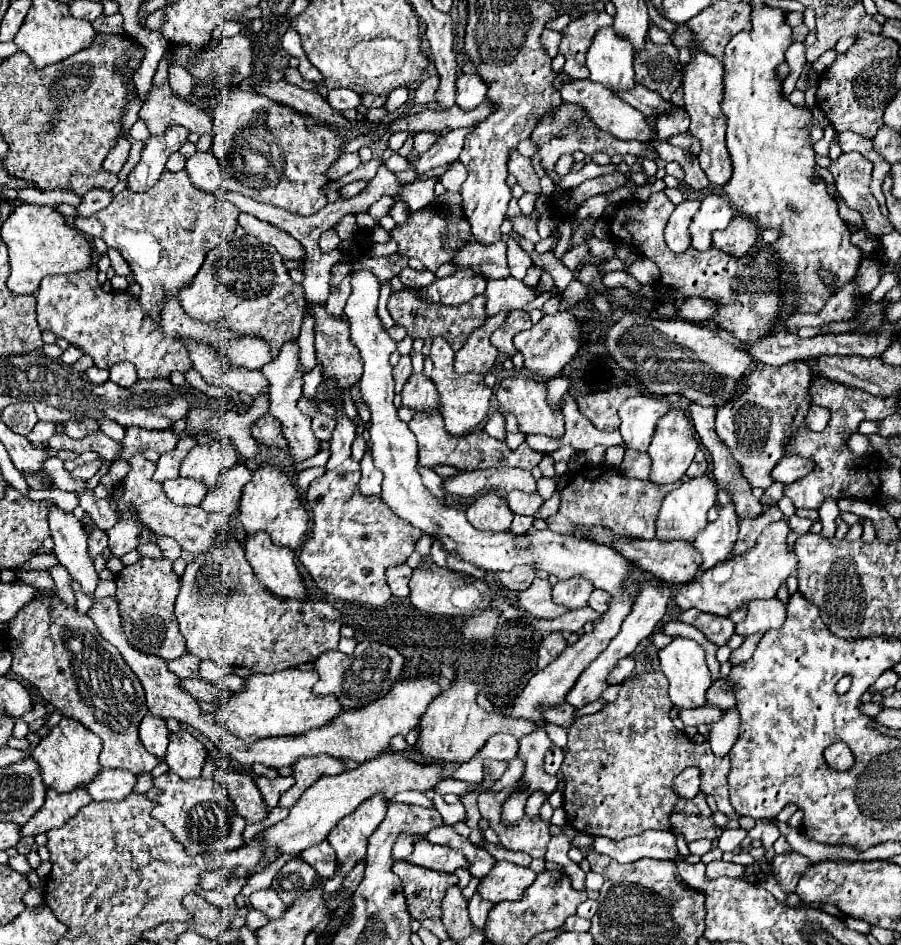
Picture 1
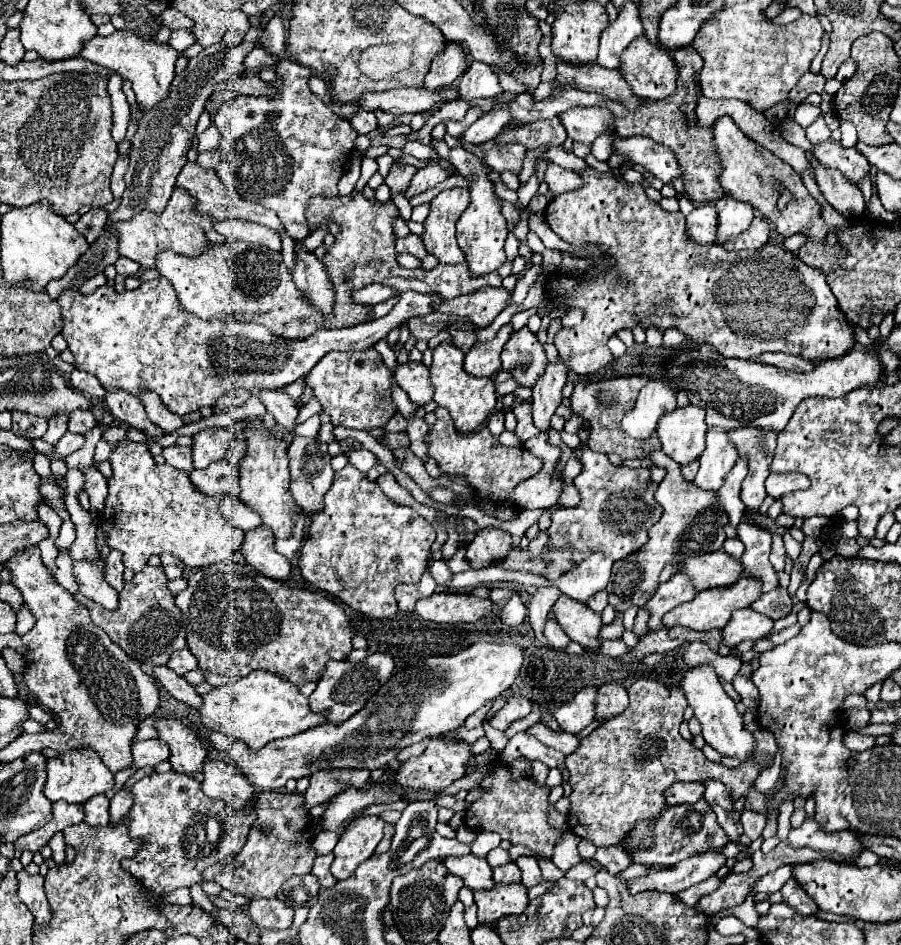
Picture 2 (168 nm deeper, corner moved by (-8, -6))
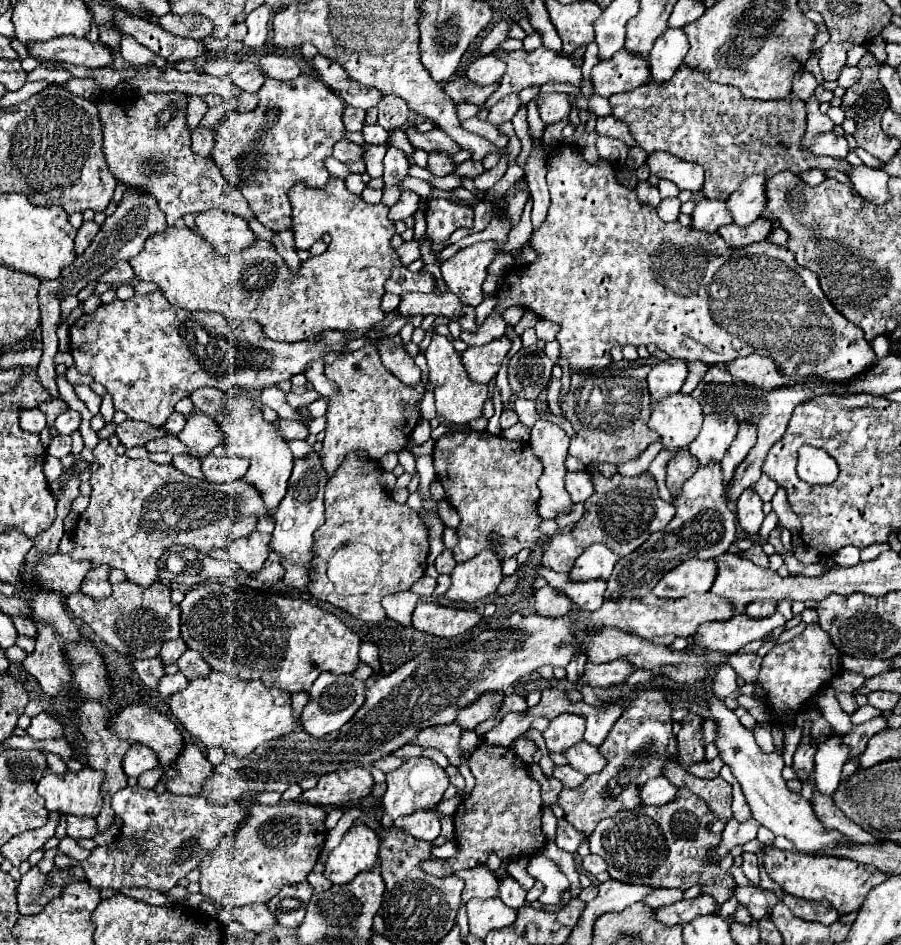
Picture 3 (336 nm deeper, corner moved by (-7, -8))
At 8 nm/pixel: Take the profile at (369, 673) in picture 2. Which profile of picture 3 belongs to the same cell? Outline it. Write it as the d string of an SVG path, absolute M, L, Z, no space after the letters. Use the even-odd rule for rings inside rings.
M322 673L312 689L310 689L310 699L306 703L306 707L302 709L302 729L320 739L332 731L338 731L344 723L348 723L348 719L352 719L352 715L362 707L364 703L364 693L366 693L366 683L354 679L352 675L332 675L332 673Z

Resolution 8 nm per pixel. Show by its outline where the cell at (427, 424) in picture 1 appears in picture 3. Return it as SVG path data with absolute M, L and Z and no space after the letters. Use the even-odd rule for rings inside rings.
M452 431L444 437L440 437L434 445L434 469L438 479L442 481L442 487L446 491L446 501L456 509L460 515L460 525L456 527L458 543L452 549L456 563L464 563L478 553L490 549L498 555L500 561L516 557L522 549L534 551L540 543L544 543L546 535L538 529L542 523L542 517L538 515L538 497L540 491L536 487L536 479L540 477L542 463L536 455L532 455L532 449L528 443L508 441L502 437L494 437L488 431ZM496 535L500 541L492 543L490 537Z

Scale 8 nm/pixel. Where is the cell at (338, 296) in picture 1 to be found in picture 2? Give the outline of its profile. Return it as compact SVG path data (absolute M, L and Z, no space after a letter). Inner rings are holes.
M375 283L375 285L367 285L363 289L355 289L351 293L351 301L355 305L377 305L381 301L387 301L393 295L395 295L395 289Z

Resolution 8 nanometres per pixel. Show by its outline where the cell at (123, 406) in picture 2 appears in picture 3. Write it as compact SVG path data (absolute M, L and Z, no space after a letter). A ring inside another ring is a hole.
M168 435L164 439L152 439L152 441L148 441L146 451L148 453L164 451L164 453L170 453L170 455L190 455L188 447L184 447L184 443L180 443L180 439L172 437L172 435Z

